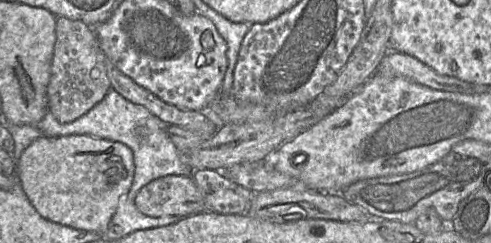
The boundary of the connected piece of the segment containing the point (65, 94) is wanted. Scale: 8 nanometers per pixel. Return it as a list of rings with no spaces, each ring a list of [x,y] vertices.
[[[56,17],[56,41],[47,93],[48,112],[59,122],[68,123],[76,120],[111,90],[105,59],[94,28],[79,20]]]

